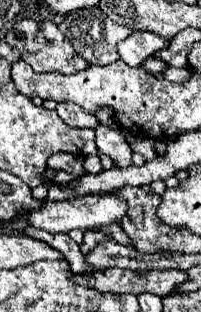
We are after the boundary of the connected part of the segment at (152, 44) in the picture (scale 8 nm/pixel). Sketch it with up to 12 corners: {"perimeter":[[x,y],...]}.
{"perimeter":[[138,31],[118,45],[124,63],[140,67],[170,39]]}

